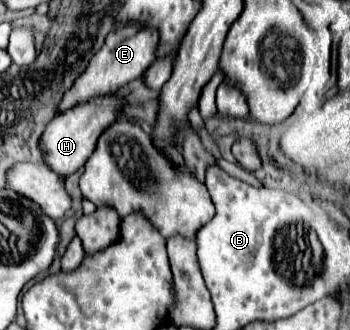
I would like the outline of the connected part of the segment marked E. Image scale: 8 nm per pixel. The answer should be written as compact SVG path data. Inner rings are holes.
M133 24L123 28L123 30L109 32L103 48L91 58L91 64L87 66L87 72L83 72L83 76L79 76L75 80L75 84L63 94L63 100L59 104L57 114L63 114L63 112L75 108L75 104L85 104L91 98L113 96L115 92L119 92L119 88L129 84L131 80L141 78L141 74L155 60L157 42L159 42L159 36L157 36L155 30L149 30L149 28L141 30L139 26L133 26Z

